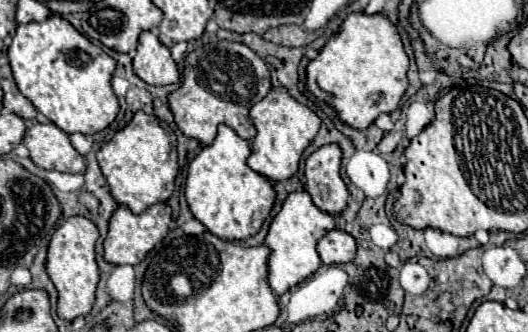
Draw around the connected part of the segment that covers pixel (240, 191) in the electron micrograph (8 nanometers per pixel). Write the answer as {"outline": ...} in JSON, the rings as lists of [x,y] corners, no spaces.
{"outline":[[[219,126],[213,144],[203,148],[189,164],[185,182],[187,206],[191,214],[221,240],[245,240],[257,234],[275,200],[273,184],[245,164],[249,152],[249,142],[239,138],[231,128]]]}

